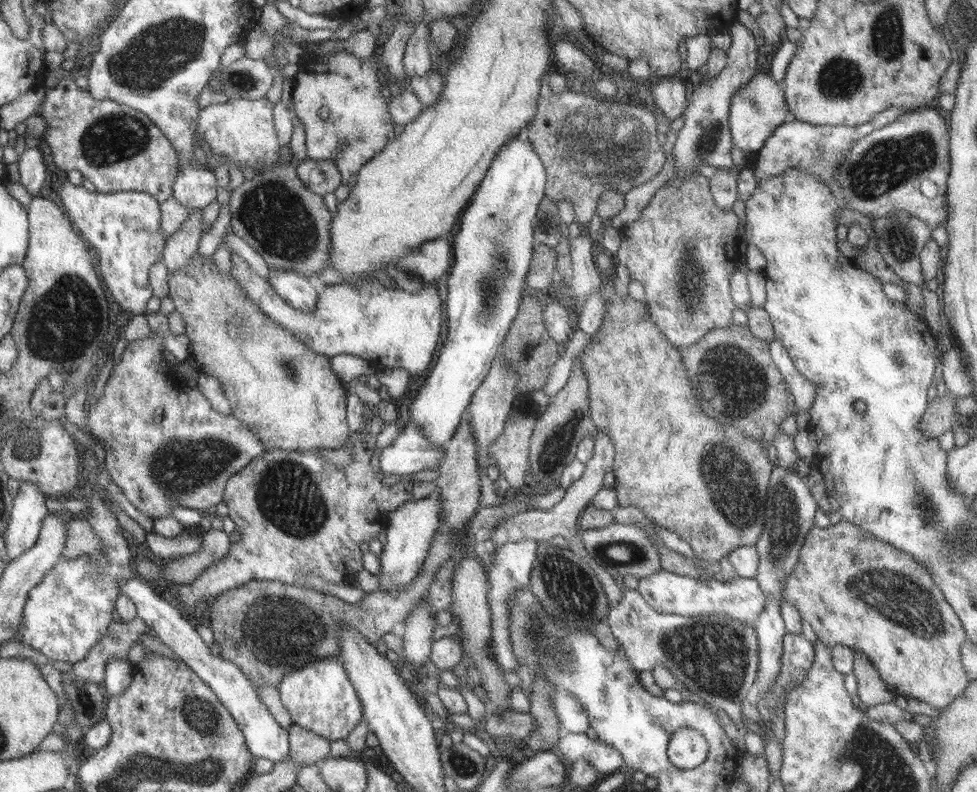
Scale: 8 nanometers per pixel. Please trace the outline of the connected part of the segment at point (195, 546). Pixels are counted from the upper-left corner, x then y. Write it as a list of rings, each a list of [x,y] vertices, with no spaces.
[[[186,529],[184,534],[172,538],[166,538],[166,536],[152,531],[151,533],[146,533],[145,542],[146,546],[156,556],[159,556],[163,561],[167,561],[198,551],[200,542],[203,541],[203,536],[202,532],[202,538],[198,538],[198,531],[196,529]]]

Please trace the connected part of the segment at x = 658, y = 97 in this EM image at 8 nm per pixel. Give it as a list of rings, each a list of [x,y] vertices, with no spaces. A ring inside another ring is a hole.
[[[662,78],[659,84],[654,84],[651,94],[670,122],[680,119],[689,105],[686,84],[672,78]]]

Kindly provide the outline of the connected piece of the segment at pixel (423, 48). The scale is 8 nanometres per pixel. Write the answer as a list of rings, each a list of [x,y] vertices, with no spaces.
[[[419,27],[408,39],[403,56],[407,80],[414,79],[415,76],[428,76],[433,68],[431,57],[428,36]]]

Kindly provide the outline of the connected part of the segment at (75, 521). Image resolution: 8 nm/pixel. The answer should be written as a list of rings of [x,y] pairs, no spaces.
[[[81,515],[69,516],[66,523],[66,544],[62,553],[63,561],[72,561],[85,554],[97,554],[103,550],[103,542],[93,526]]]

